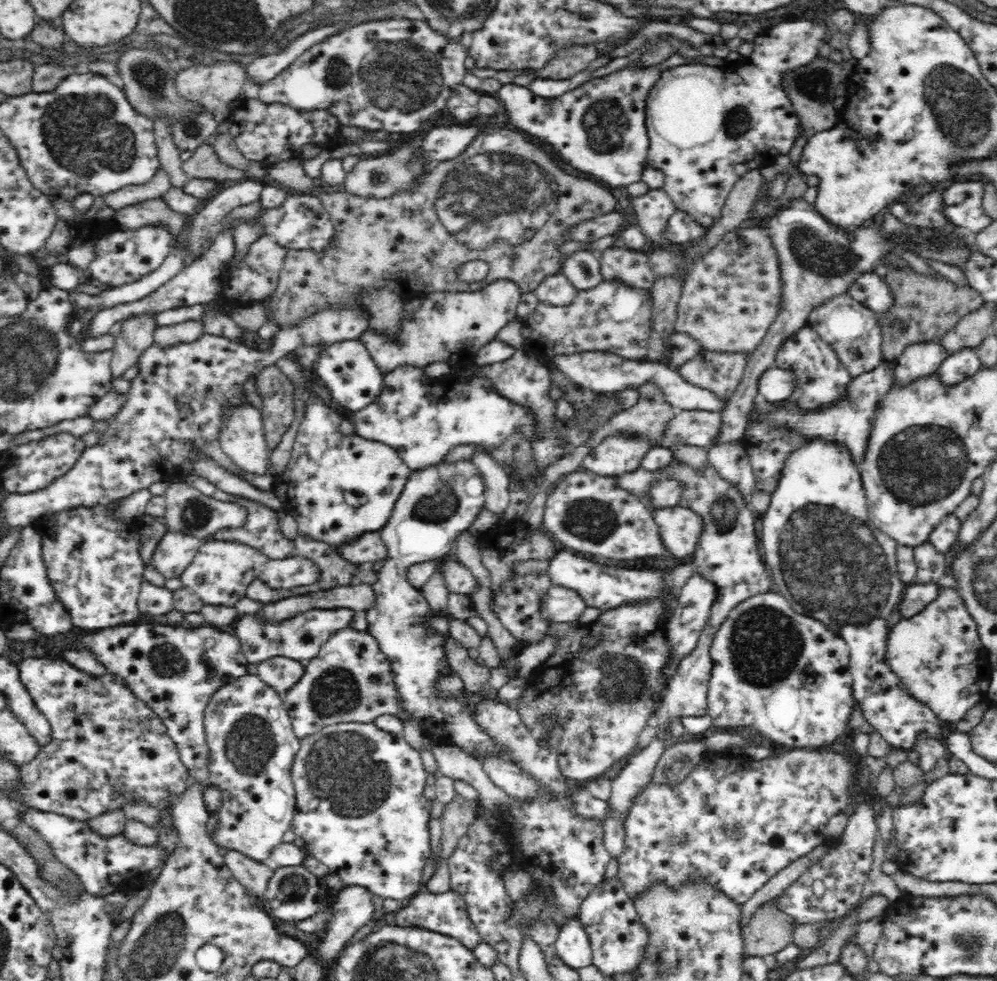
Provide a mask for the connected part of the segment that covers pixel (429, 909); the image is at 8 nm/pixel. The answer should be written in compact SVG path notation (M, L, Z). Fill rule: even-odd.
M452 890L443 893L426 891L409 899L407 906L395 911L399 925L411 925L432 930L432 932L446 933L461 941L471 949L476 948L482 941L476 925L467 913L467 904L462 895Z

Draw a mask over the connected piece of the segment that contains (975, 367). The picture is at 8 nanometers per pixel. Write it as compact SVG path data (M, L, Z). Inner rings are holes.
M961 349L948 356L940 364L936 373L940 382L952 386L973 377L974 373L981 369L981 365L980 357L975 353L975 349Z

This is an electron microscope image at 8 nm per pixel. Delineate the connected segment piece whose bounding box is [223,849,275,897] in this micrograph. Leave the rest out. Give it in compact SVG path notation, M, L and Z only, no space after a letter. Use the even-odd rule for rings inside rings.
M226 849L223 852L223 859L232 876L239 880L251 897L263 895L272 873L275 871L275 866L271 863L256 863L255 860L250 860L250 857L234 849Z

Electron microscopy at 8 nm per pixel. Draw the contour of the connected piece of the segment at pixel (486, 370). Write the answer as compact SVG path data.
M522 348L515 349L514 356L504 362L484 366L475 365L460 379L465 379L466 375L490 376L490 380L494 381L502 396L506 396L507 399L516 404L521 404L532 416L531 427L533 427L533 432L531 432L531 438L533 443L530 446L533 448L533 458L537 463L540 476L551 464L560 460L562 456L568 455L574 449L572 444L569 444L568 437L564 434L565 421L557 415L557 404L550 397L550 384L552 382L549 368L538 364L538 361L526 354Z

